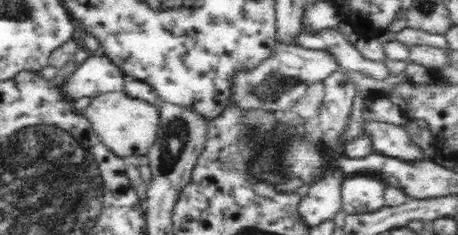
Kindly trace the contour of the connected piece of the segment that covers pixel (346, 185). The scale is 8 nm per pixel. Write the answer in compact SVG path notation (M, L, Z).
M351 176L340 182L343 215L367 214L384 206L385 184L373 176Z

